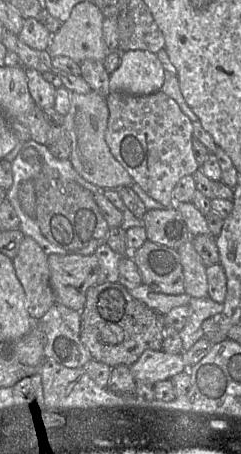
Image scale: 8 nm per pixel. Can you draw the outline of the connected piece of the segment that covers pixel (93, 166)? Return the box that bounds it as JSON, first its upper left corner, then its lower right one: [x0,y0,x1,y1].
[63,91,135,189]

